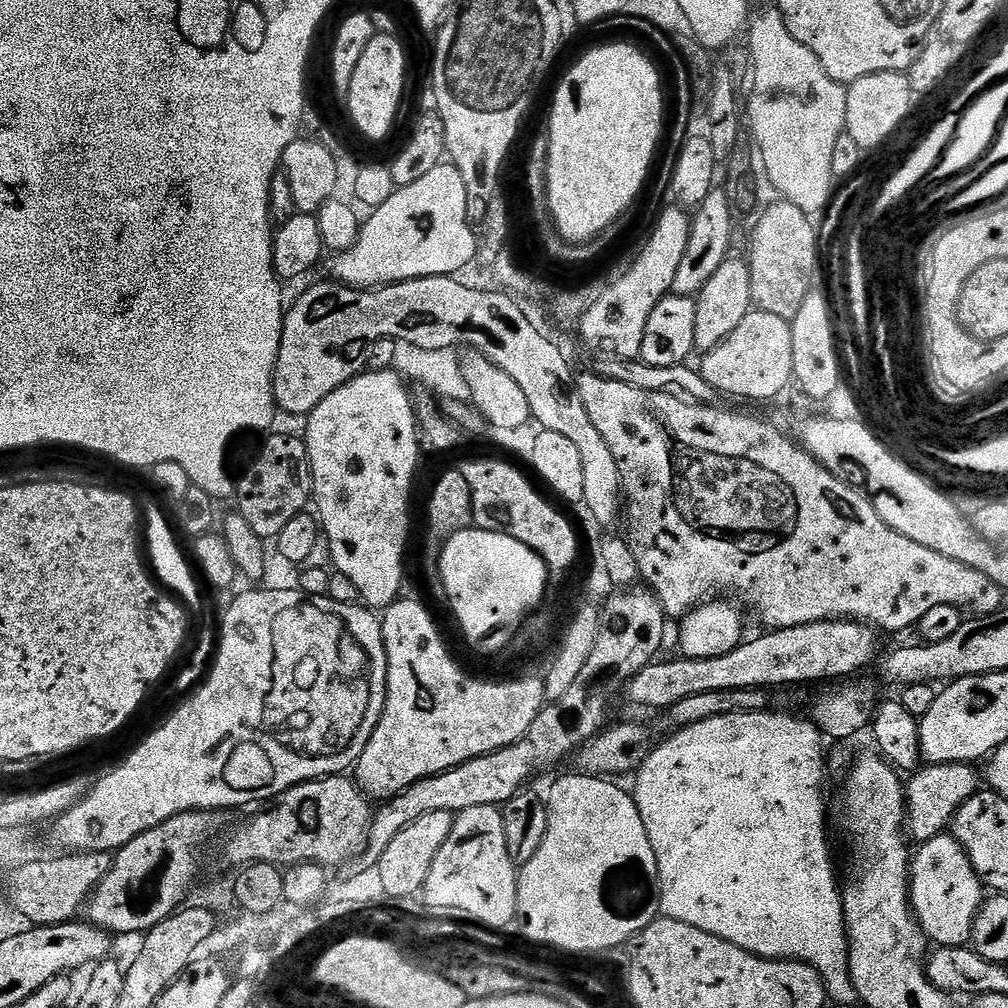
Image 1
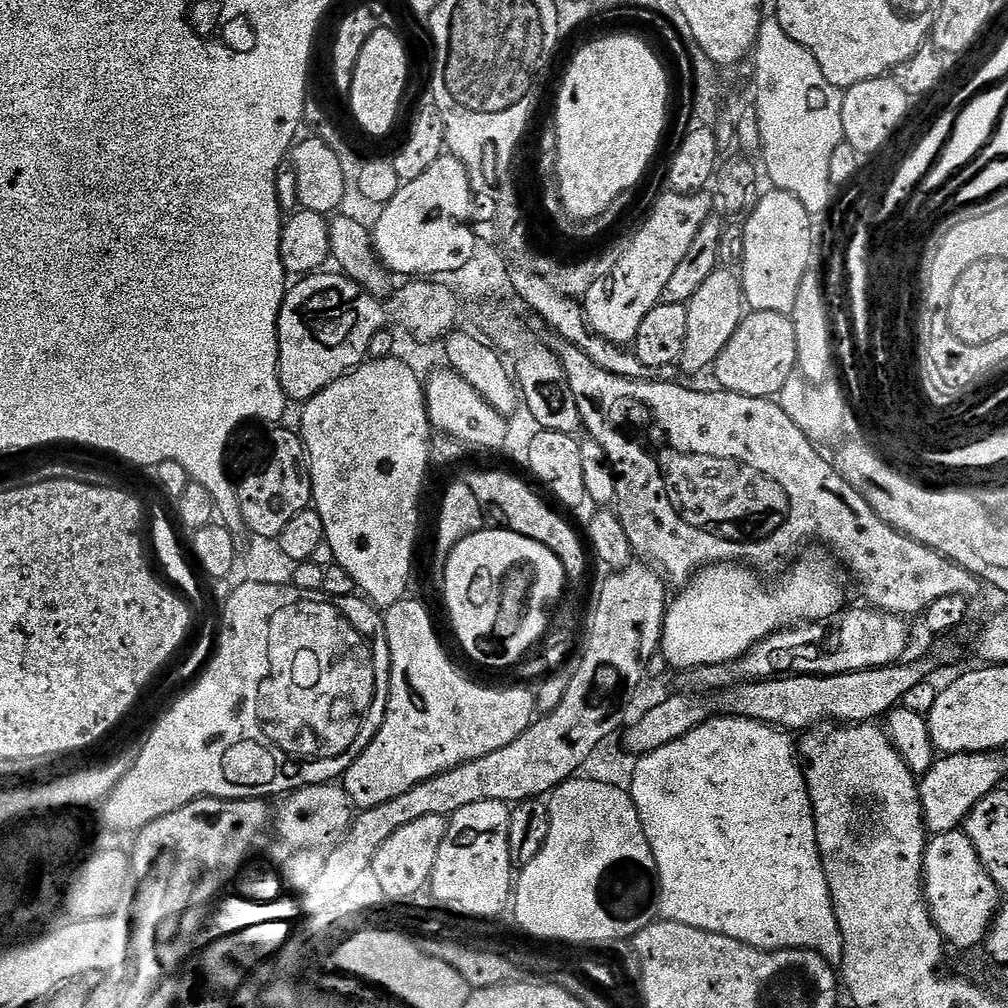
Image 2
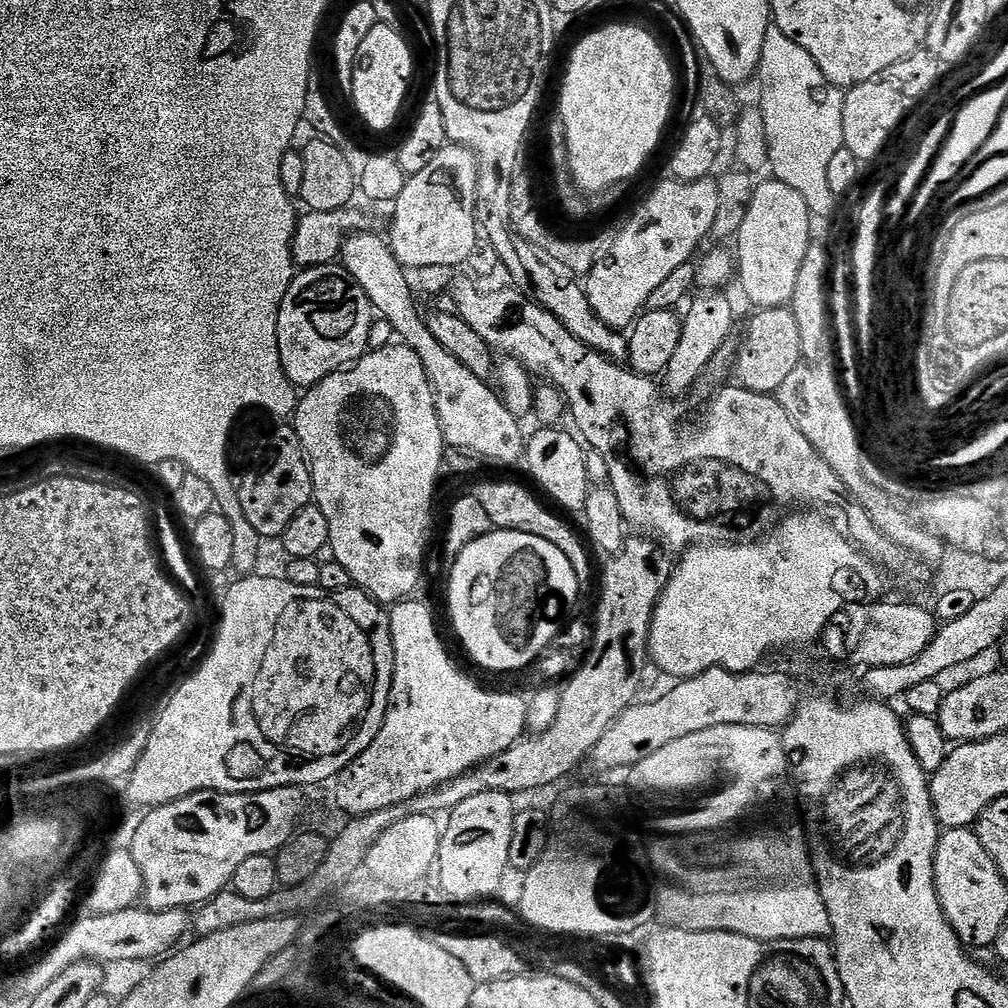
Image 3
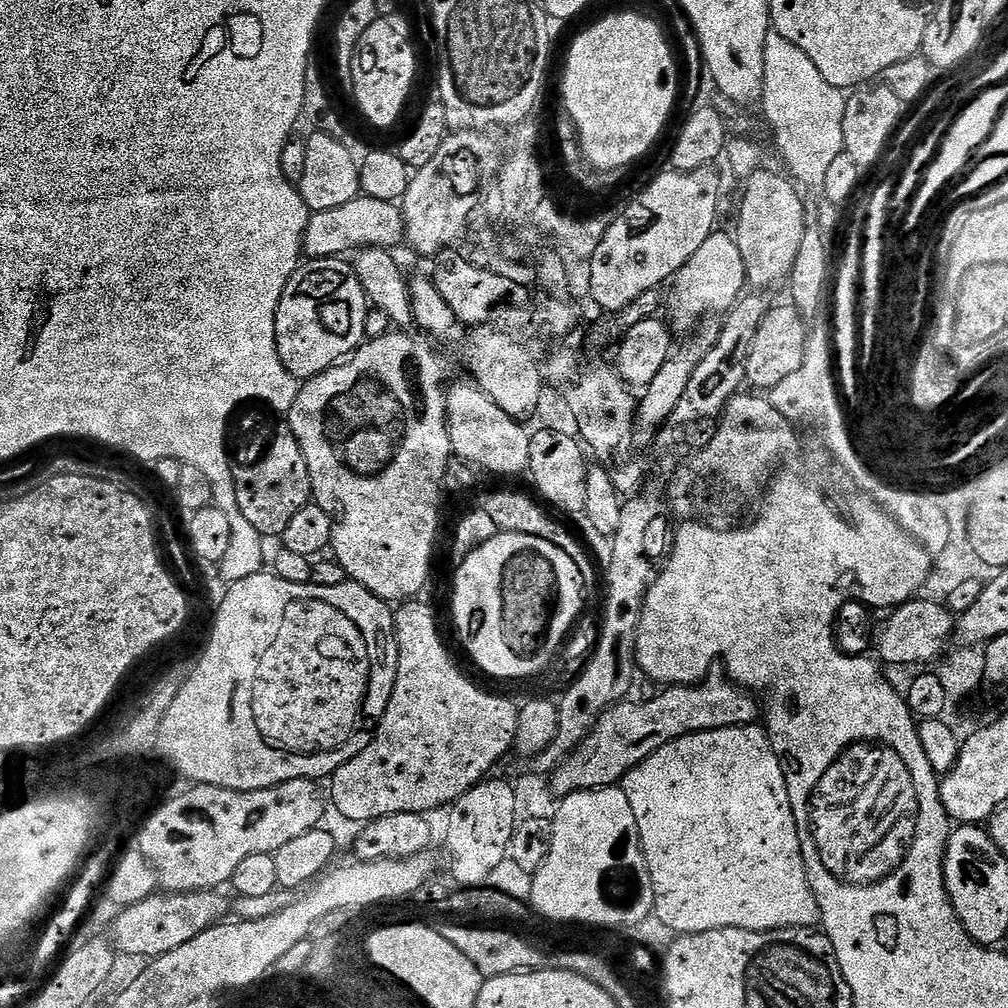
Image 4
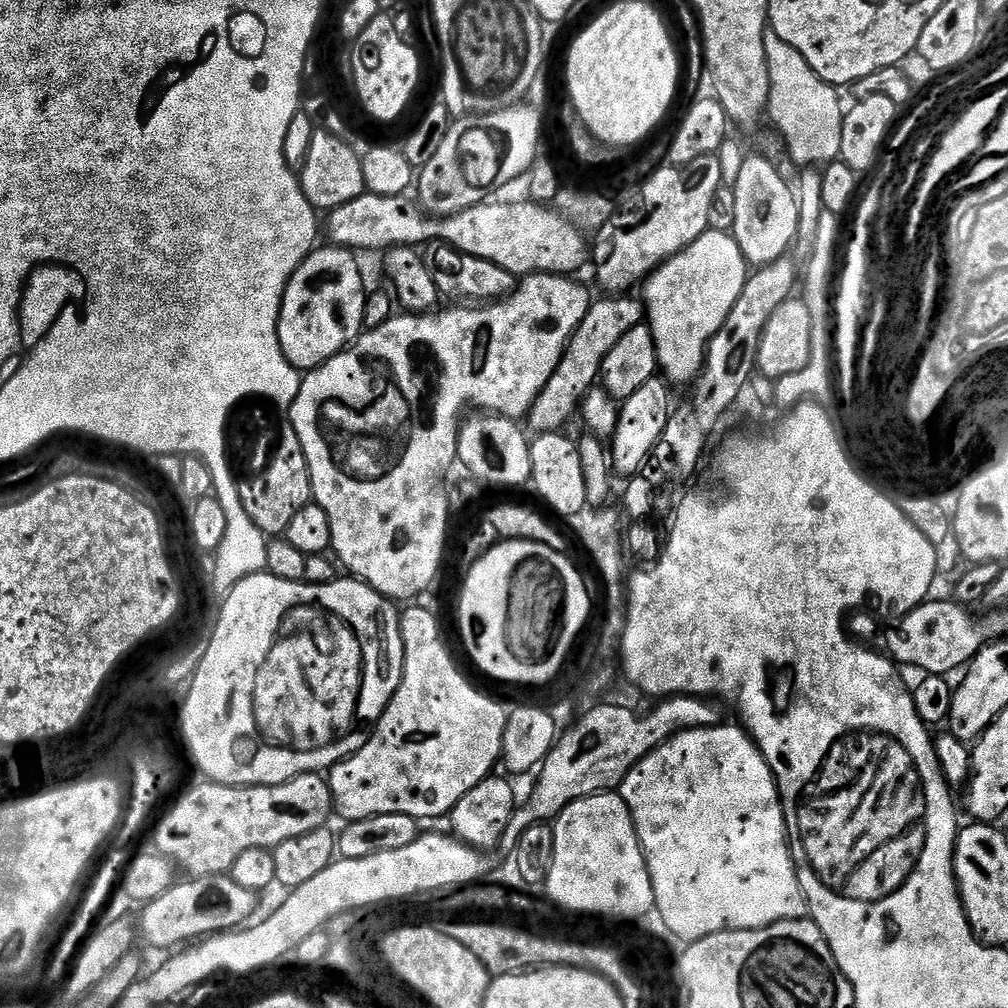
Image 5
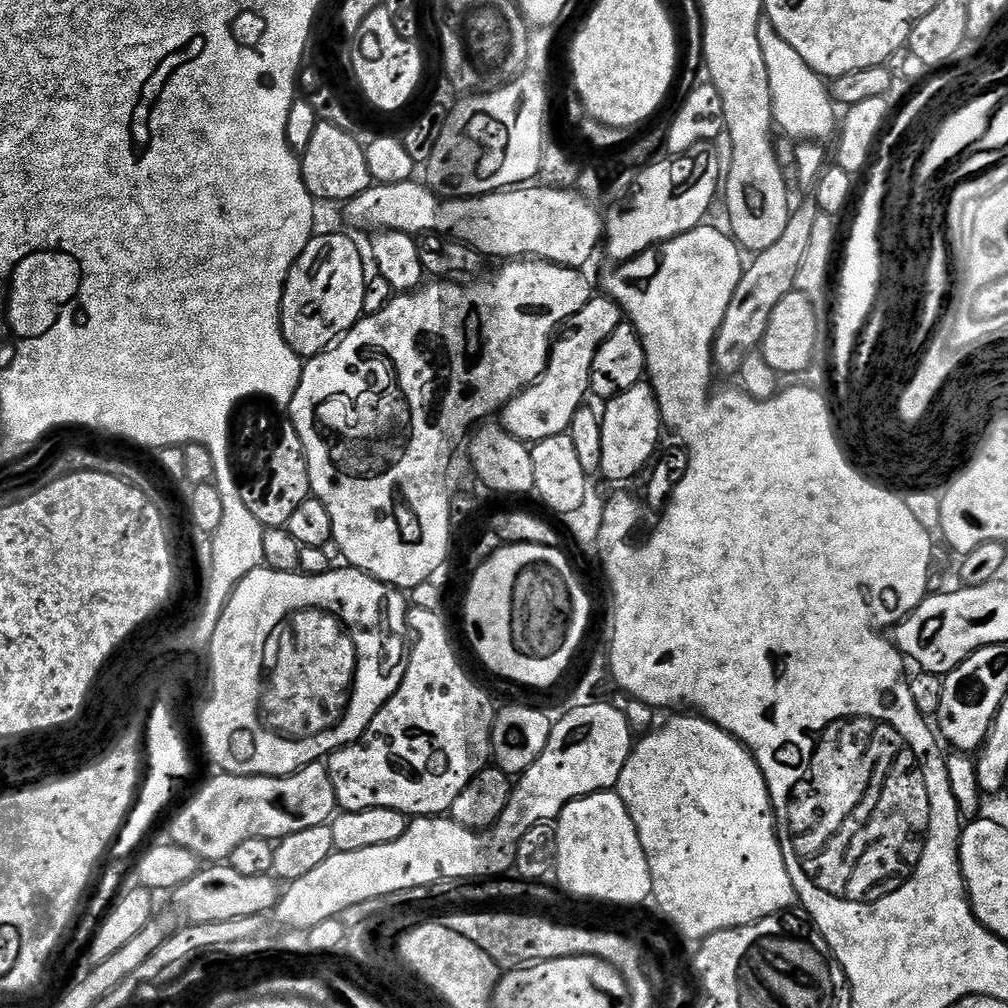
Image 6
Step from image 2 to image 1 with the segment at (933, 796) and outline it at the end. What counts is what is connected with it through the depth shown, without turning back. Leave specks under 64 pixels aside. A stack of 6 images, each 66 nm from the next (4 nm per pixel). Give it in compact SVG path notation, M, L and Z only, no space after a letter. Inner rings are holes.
M928 764L927 766L921 767L919 770L911 773L906 780L906 832L913 841L916 839L916 842L923 842L934 838L935 836L941 835L951 825L954 814L958 809L965 804L973 796L973 794L978 791L981 787L982 780L976 777L975 767L972 764Z

